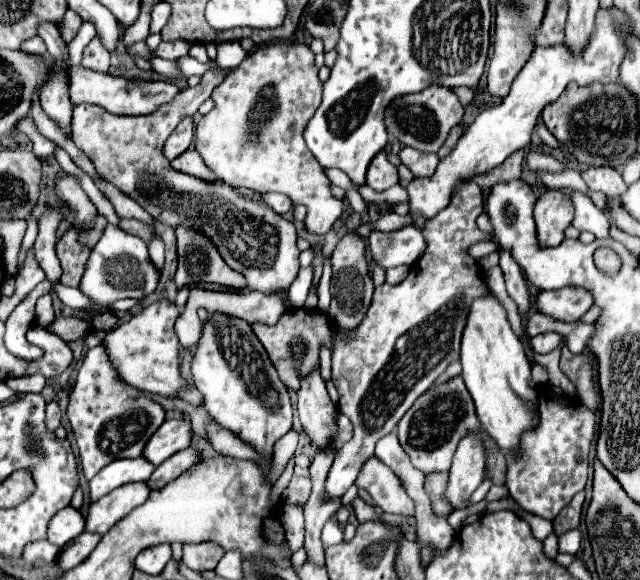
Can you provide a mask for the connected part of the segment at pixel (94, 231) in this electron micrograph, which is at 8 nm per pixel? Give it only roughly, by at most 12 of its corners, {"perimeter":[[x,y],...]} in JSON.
{"perimeter":[[96,218],[96,224],[82,234],[82,242],[94,248],[104,230],[106,218]]}

